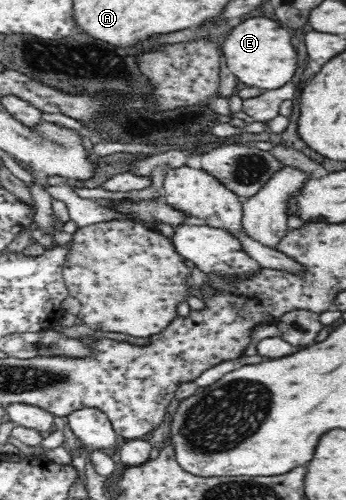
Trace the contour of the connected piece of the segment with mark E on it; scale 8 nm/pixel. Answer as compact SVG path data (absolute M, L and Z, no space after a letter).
M254 16L242 20L230 29L221 43L221 53L226 58L228 69L239 79L242 86L258 87L262 91L278 89L281 85L288 84L296 71L296 53L290 47L290 36L291 32L284 26L280 27L276 21L268 17Z

